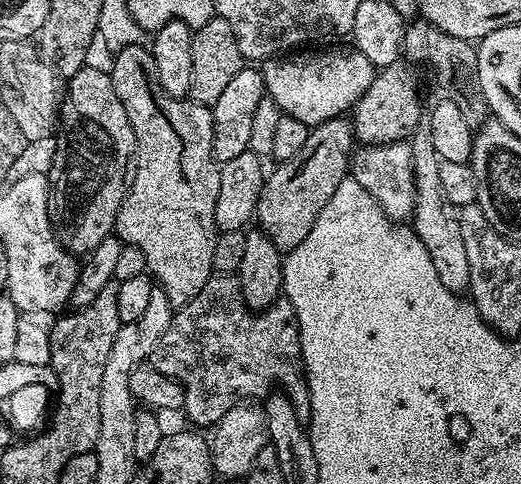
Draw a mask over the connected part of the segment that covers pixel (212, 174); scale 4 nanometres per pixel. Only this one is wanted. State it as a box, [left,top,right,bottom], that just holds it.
[111,45,221,308]

